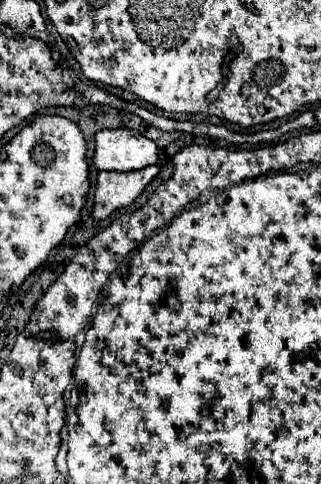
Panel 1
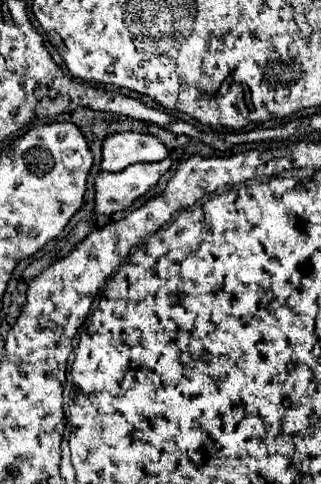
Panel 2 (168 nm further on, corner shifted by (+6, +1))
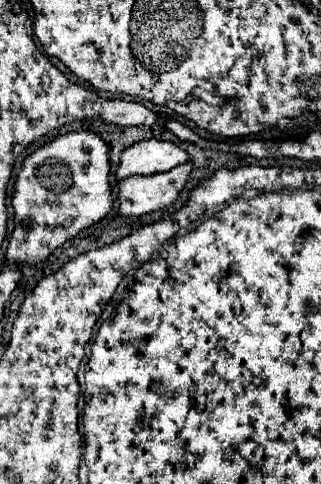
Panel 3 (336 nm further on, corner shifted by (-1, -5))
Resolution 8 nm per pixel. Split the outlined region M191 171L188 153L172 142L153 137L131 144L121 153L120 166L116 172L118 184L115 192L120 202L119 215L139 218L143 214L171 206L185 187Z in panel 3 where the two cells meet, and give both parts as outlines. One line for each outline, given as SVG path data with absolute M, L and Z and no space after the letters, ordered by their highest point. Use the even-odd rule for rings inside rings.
M159 137L140 139L121 153L116 178L119 181L135 176L168 173L168 170L186 162L189 162L188 153L178 145Z
M189 161L185 164L179 164L173 170L168 170L168 173L156 173L147 175L147 177L135 176L119 180L115 189L115 192L118 193L118 202L120 202L119 215L139 218L143 214L146 215L171 206L179 197L180 191L185 187L191 171L192 163Z

